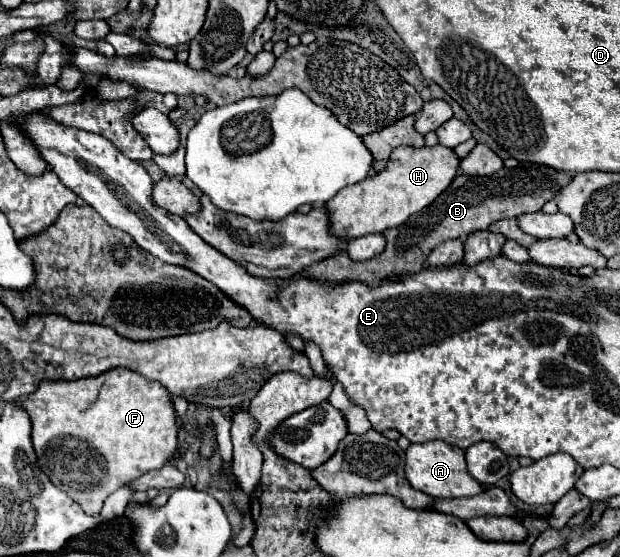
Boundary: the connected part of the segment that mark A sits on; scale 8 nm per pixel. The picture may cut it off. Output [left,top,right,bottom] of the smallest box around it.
[405,440,485,498]

